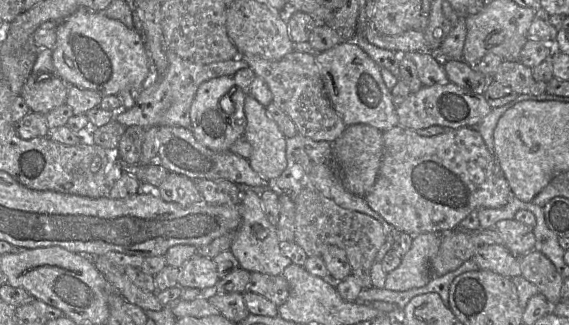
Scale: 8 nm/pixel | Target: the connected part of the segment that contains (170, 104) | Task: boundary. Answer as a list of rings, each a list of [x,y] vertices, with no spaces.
[[[172,50],[166,52],[168,69],[159,76],[150,56],[150,81],[138,93],[135,93],[135,105],[127,110],[115,113],[114,119],[125,127],[140,126],[148,130],[153,126],[184,127],[191,130],[190,109],[199,86],[210,79],[221,76],[233,76],[238,70],[249,67],[240,57],[211,64],[198,64],[183,59]]]

